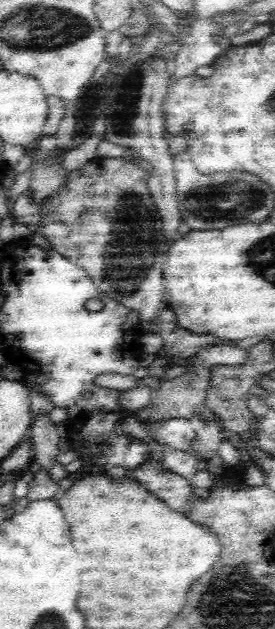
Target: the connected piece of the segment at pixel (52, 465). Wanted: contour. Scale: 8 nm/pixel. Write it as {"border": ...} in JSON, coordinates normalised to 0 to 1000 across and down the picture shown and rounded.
{"border":[[[145,660],[135,666],[116,666],[102,687],[102,700],[113,701],[116,714],[124,714],[127,734],[138,734],[153,746],[175,750],[200,768],[247,763],[251,757],[233,738],[207,730],[222,719],[211,714],[218,695],[204,679],[207,676],[182,669],[175,660]]]}

